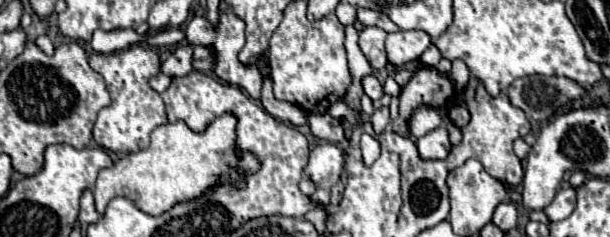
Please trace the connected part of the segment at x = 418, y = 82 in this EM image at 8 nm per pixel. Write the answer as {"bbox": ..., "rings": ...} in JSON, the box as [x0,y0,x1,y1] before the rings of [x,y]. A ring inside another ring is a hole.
{"bbox":[392,66,454,138],"rings":[[[424,66],[414,72],[410,82],[400,92],[400,114],[392,122],[396,134],[412,138],[408,128],[408,118],[420,106],[450,108],[454,104],[454,84],[448,74],[438,72],[432,66]]]}

